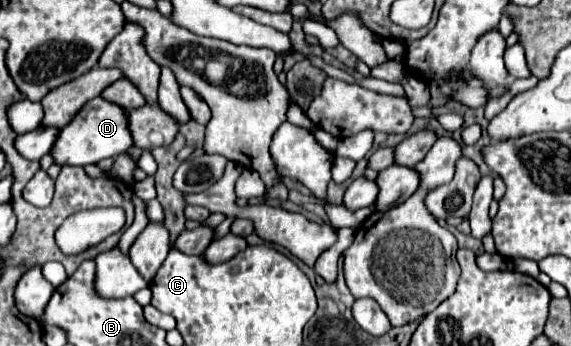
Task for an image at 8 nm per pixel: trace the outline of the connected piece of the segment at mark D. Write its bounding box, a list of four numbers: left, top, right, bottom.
[53,97,133,165]

